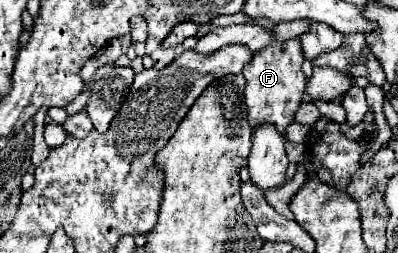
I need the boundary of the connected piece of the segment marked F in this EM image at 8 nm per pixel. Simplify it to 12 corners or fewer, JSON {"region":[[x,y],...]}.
{"region":[[301,41],[245,65],[247,121],[285,129],[303,101]]}

